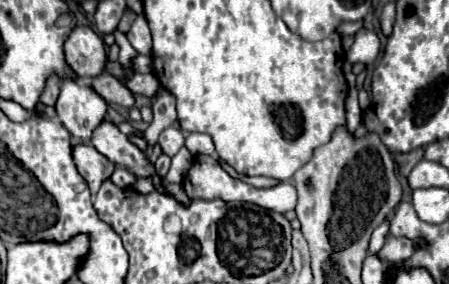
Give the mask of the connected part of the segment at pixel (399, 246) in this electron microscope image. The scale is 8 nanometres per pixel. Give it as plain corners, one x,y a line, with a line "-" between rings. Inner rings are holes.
388,235
384,247
378,251
378,259
382,263
398,263
402,259
408,259
414,251
414,245
424,245
422,241
408,241
404,237
392,237

